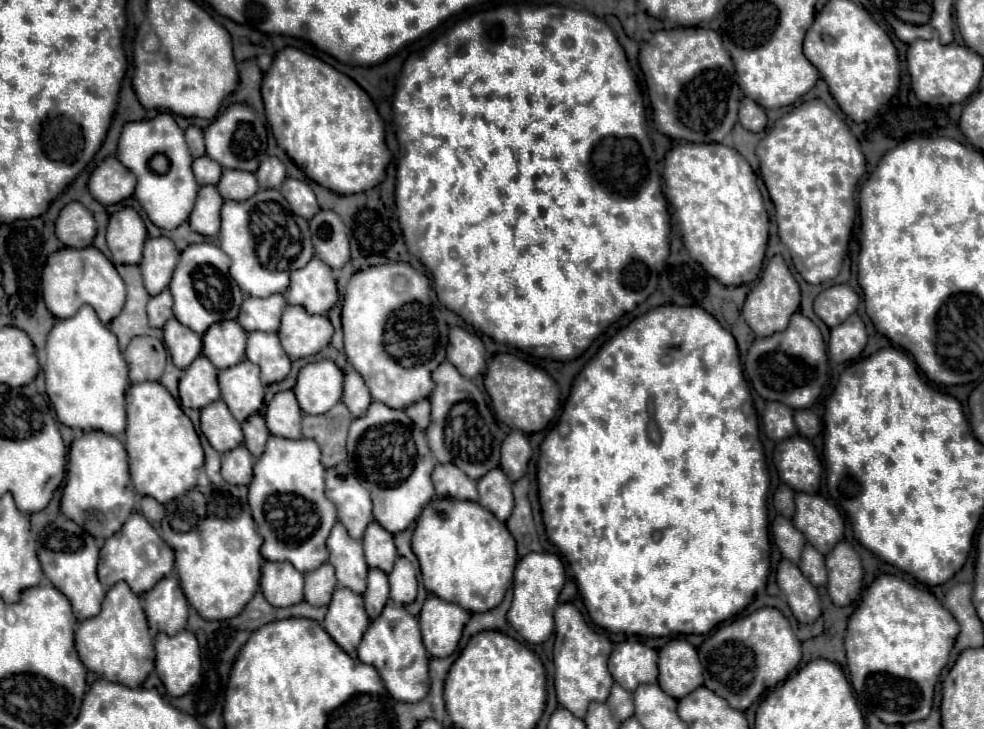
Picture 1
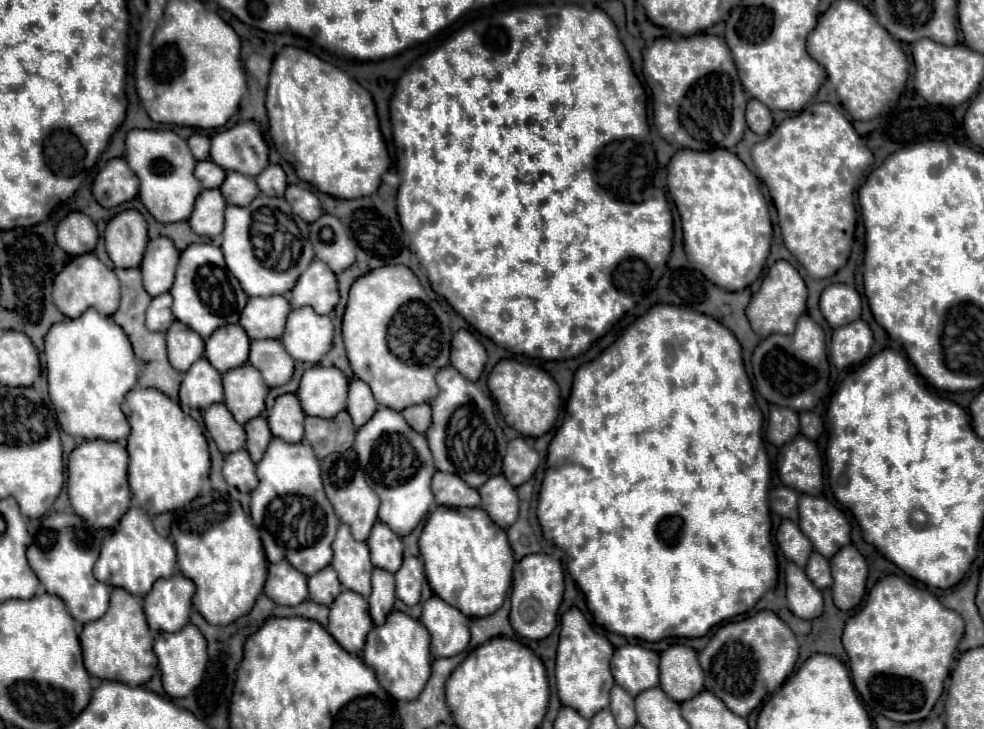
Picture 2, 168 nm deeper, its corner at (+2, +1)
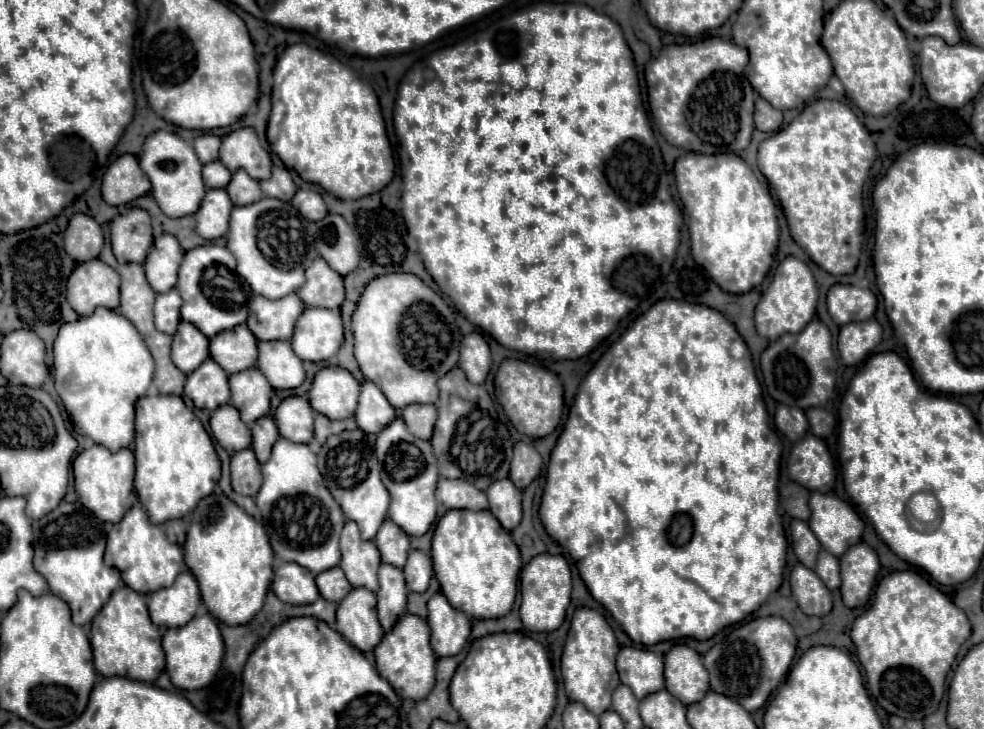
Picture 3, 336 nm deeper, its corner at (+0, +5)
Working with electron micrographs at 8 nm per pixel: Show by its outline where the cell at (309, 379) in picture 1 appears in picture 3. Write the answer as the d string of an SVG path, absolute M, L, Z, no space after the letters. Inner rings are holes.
M326 366L316 372L308 392L308 402L316 412L330 420L344 420L354 416L358 392L360 382L348 370Z

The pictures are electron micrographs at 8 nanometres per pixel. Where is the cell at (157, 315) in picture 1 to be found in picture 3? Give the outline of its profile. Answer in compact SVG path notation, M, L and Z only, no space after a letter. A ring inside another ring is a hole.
M176 288L156 296L154 324L160 332L166 332L166 334L176 332L176 326L180 322L180 306L182 306L182 300L180 300L180 294Z

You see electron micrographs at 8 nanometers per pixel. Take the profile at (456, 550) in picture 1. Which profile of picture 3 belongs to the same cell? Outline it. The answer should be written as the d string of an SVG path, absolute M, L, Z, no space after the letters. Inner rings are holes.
M448 510L434 528L432 564L442 594L456 610L466 610L472 618L500 618L510 612L522 560L510 532L488 510Z

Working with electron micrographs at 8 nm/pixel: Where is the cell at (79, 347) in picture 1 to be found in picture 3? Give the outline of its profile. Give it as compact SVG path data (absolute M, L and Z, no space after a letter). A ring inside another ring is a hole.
M96 308L94 314L60 326L54 342L56 392L70 416L74 430L90 436L112 452L134 440L134 402L152 384L154 360L138 330L122 314Z

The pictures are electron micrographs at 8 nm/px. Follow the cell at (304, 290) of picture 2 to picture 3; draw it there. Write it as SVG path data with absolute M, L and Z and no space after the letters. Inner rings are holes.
M316 258L316 262L308 268L306 282L298 294L306 306L338 308L344 302L342 276L336 274L322 258Z

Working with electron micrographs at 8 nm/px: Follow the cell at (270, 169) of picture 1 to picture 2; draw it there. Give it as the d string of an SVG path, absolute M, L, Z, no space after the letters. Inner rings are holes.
M270 164L258 178L256 178L256 184L260 188L262 194L266 196L284 196L284 190L286 190L286 174L280 166L276 164Z

